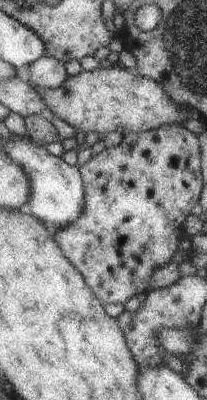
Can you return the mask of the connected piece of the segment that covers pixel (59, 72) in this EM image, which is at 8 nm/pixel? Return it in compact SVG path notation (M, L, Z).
M48 54L32 62L28 69L30 70L29 81L38 90L40 88L60 88L70 76L66 63Z

